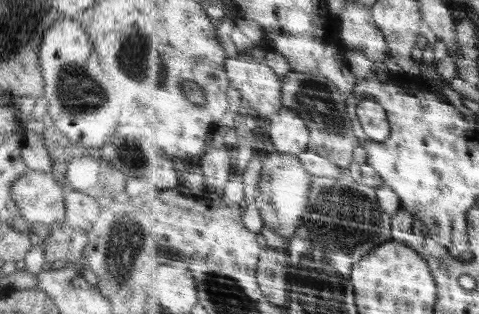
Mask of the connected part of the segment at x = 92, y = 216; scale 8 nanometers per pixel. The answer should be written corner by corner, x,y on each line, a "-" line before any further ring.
65,187
63,196
66,208
65,221
72,228
88,230
100,212
96,199
70,187

